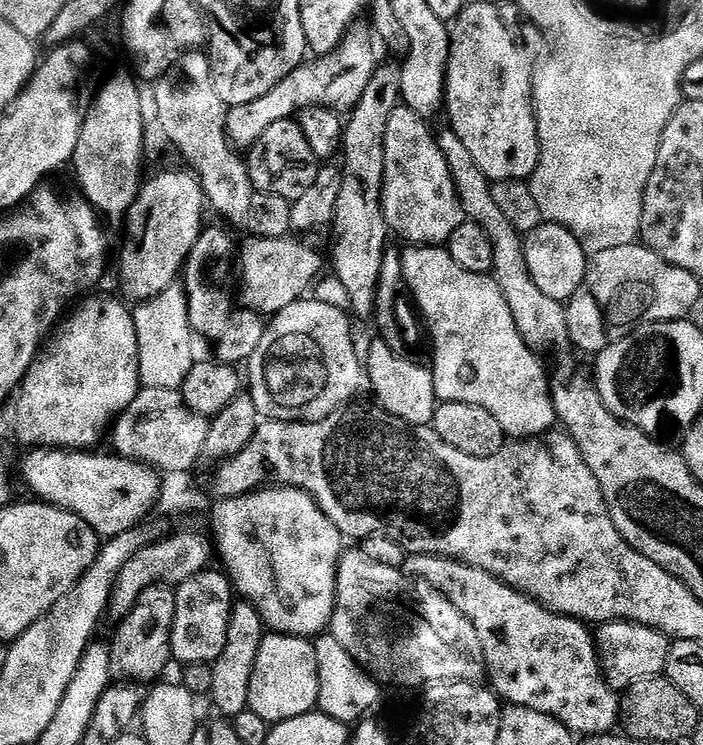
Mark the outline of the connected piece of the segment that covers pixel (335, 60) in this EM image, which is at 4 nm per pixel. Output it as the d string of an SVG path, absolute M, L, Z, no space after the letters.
M356 26L344 37L338 50L328 56L319 57L313 68L301 67L294 78L289 78L277 86L270 94L255 100L253 104L243 104L232 108L228 114L228 139L237 149L252 150L260 143L279 120L299 117L300 113L317 106L331 108L341 114L351 113L356 104L366 94L370 82L377 72L385 67L388 48L384 40L372 28Z

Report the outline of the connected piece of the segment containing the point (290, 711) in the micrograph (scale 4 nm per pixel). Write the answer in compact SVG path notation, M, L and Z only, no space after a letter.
M265 635L260 647L260 657L256 663L256 673L252 675L252 697L248 700L249 709L253 710L269 726L279 724L281 720L298 718L317 707L320 696L320 663L311 639L303 636Z

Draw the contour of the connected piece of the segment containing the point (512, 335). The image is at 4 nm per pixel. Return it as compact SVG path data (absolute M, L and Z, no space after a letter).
M408 246L404 252L404 276L408 279L408 288L413 292L415 307L419 315L428 319L428 328L432 331L432 360L430 364L434 374L434 386L436 395L441 401L457 400L458 402L470 402L474 406L482 406L482 410L490 410L494 418L502 425L505 437L515 438L516 440L526 440L533 436L542 436L545 432L551 432L557 427L556 407L552 401L552 386L550 375L544 369L544 364L539 360L537 353L528 344L524 342L522 334L516 325L514 314L510 308L510 302L506 300L506 294L500 289L500 284L491 275L483 276L474 274L470 270L462 270L458 262L454 262L452 255L448 253L447 247L444 246Z

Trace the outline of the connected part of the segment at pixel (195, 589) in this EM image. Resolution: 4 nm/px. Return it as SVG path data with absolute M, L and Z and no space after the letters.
M205 570L175 589L176 624L172 627L172 657L180 666L216 663L226 650L234 607L234 585L223 571Z

